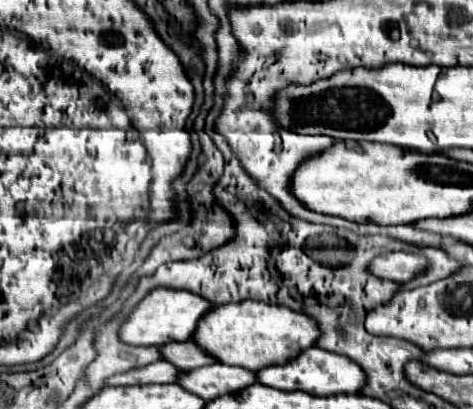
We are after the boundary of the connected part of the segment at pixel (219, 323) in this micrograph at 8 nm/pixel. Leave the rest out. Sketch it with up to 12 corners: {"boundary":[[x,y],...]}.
{"boundary":[[288,306],[216,308],[194,342],[260,368],[316,346],[320,326]]}

